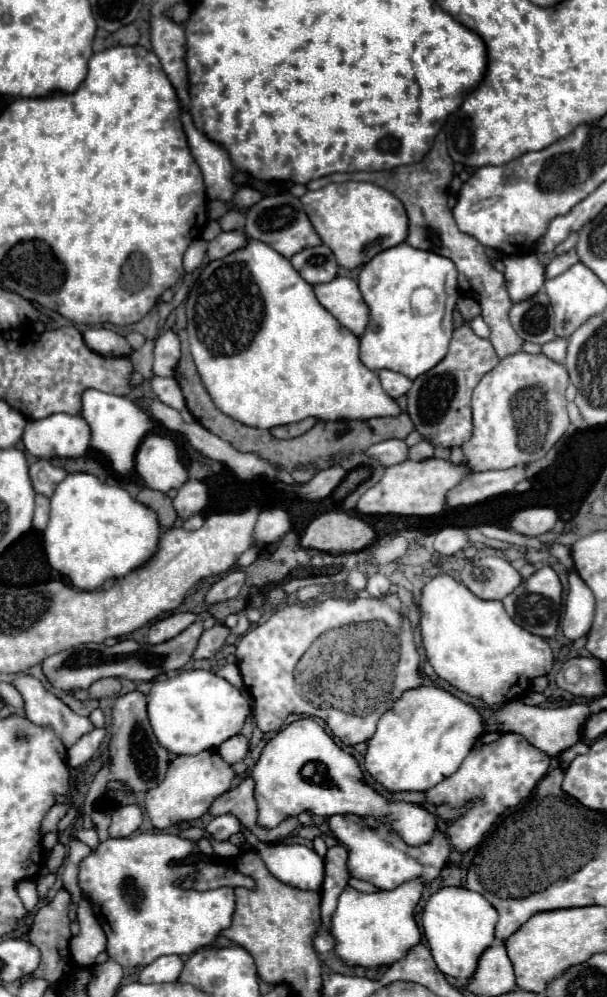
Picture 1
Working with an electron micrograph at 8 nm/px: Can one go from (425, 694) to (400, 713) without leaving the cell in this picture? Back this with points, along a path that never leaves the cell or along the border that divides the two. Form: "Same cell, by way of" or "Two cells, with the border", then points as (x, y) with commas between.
Same cell, by way of (412, 706)

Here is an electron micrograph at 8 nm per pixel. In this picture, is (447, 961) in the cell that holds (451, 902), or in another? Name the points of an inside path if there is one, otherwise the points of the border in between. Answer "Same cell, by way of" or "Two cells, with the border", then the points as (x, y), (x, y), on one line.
Same cell, by way of (441, 957)

